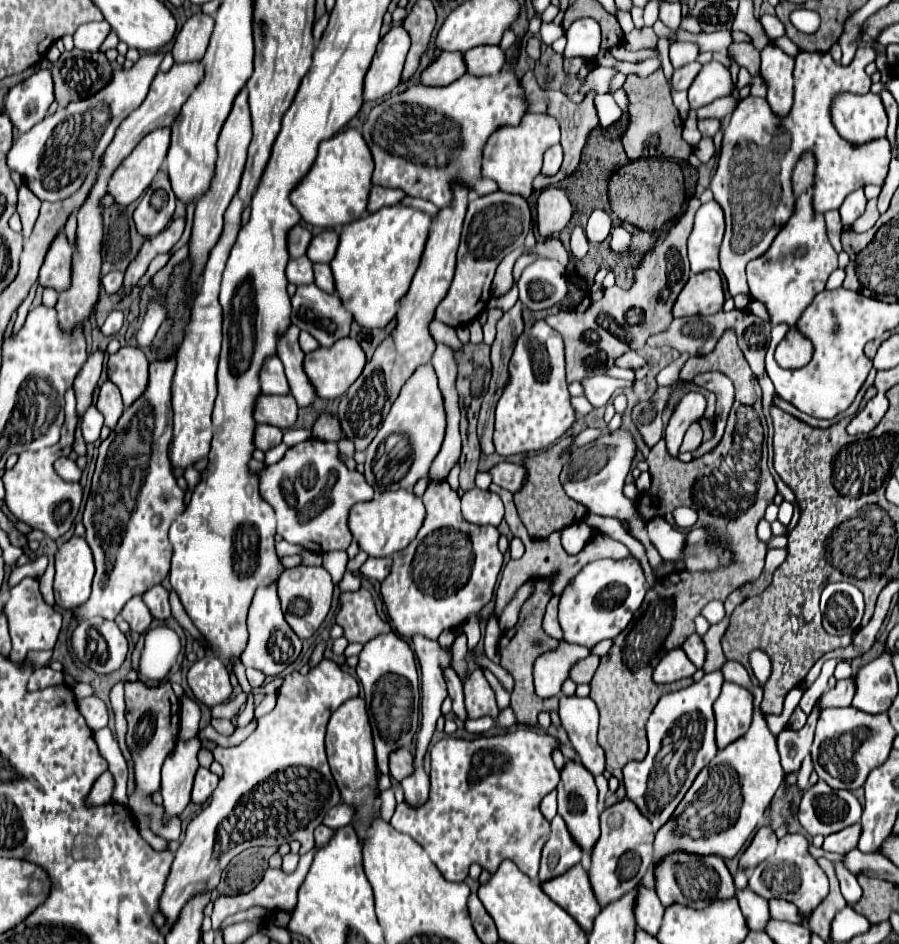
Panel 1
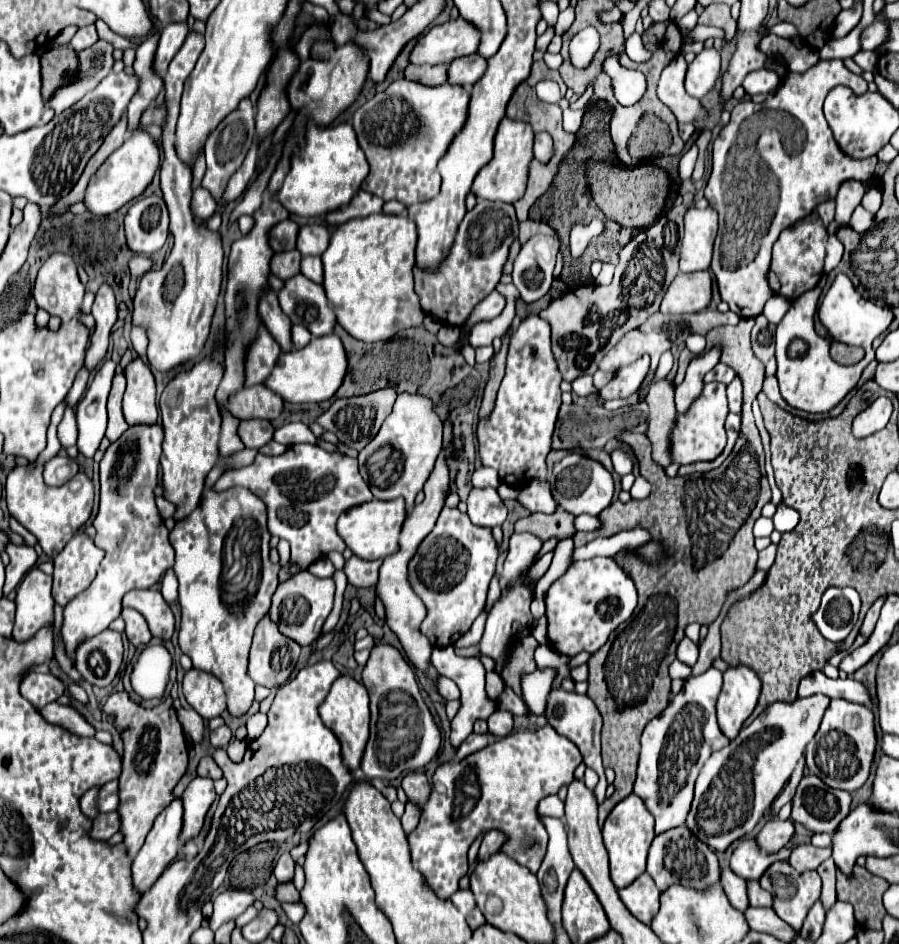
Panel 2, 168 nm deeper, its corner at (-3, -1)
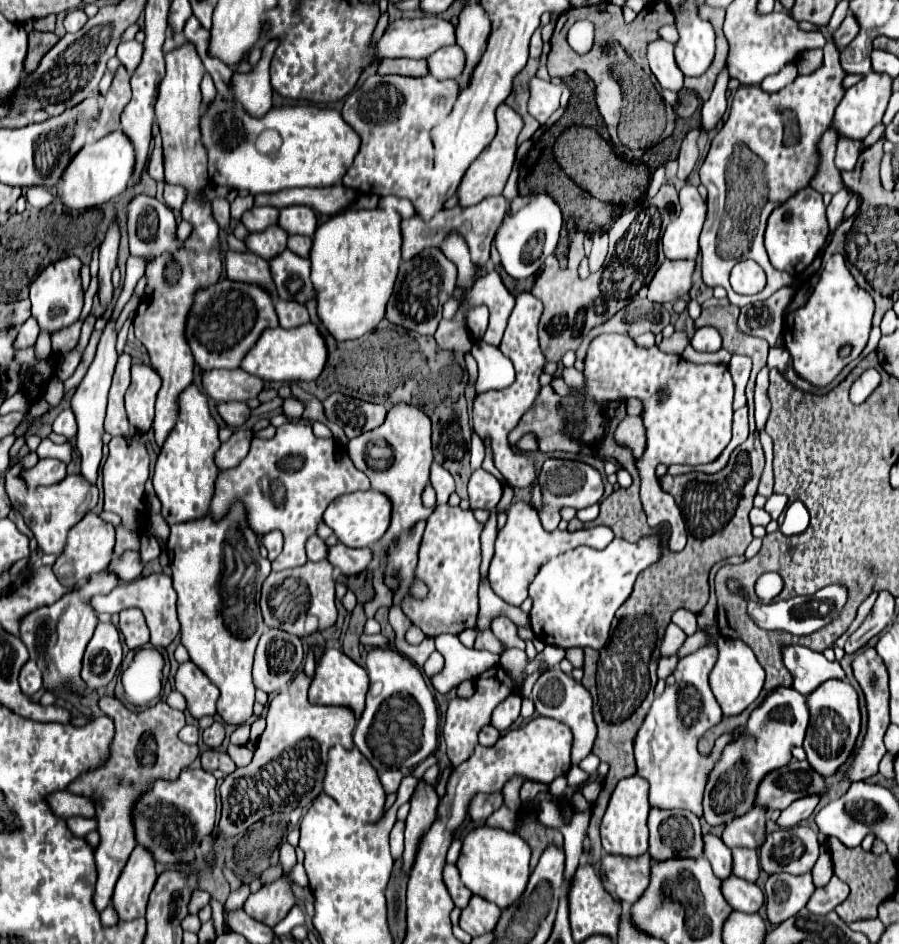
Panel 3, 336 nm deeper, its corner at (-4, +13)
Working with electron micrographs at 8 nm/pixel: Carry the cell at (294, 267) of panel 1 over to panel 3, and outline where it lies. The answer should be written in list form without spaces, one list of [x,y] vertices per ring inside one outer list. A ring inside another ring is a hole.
[[[272,225],[260,233],[250,233],[244,239],[244,245],[248,247],[248,251],[268,261],[270,257],[276,257],[286,249],[286,231],[278,229],[278,225]]]

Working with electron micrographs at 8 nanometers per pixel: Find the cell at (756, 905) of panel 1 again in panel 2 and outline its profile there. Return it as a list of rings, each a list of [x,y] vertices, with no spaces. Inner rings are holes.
[[[723,869],[723,877],[721,877],[721,885],[729,897],[729,901],[733,903],[733,907],[737,907],[739,911],[747,911],[749,909],[749,897],[747,897],[747,883],[745,879],[737,877],[731,869]]]

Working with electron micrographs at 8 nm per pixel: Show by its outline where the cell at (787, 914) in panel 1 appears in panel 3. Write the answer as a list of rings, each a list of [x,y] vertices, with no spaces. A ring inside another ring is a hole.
[[[746,847],[732,849],[732,873],[746,881],[756,881],[760,875],[758,869],[758,853]]]

